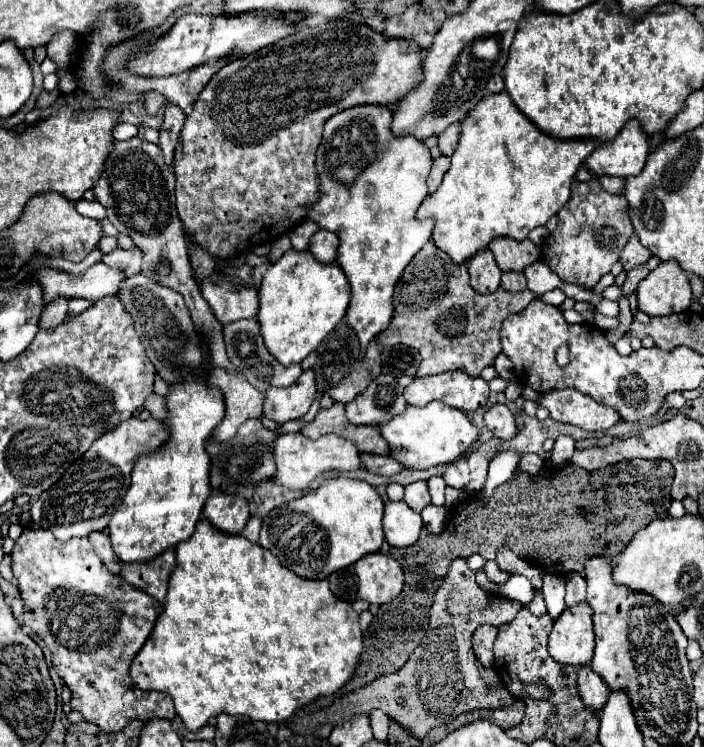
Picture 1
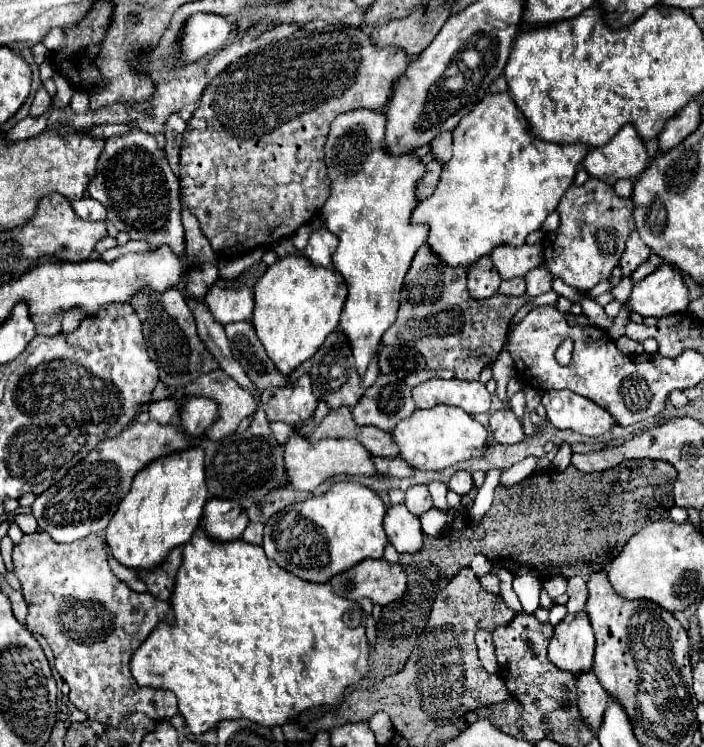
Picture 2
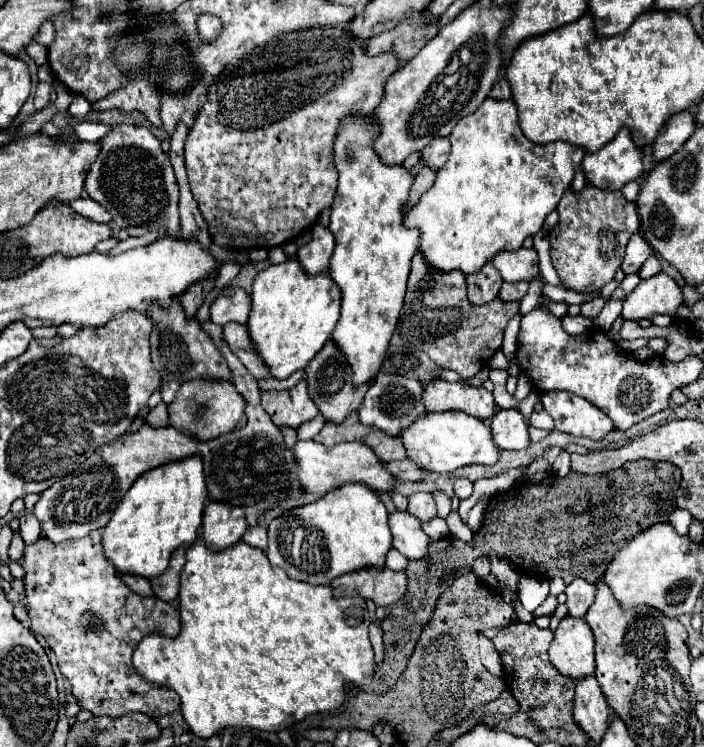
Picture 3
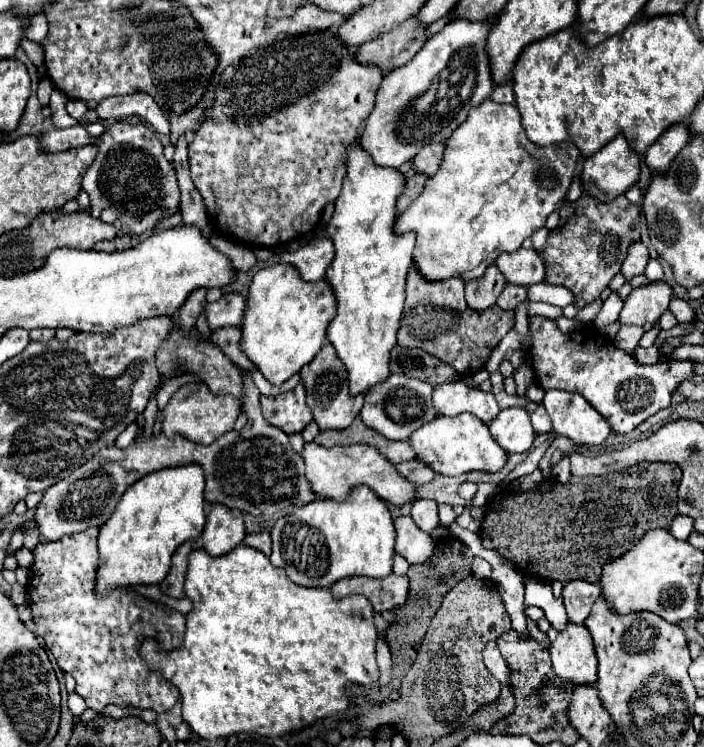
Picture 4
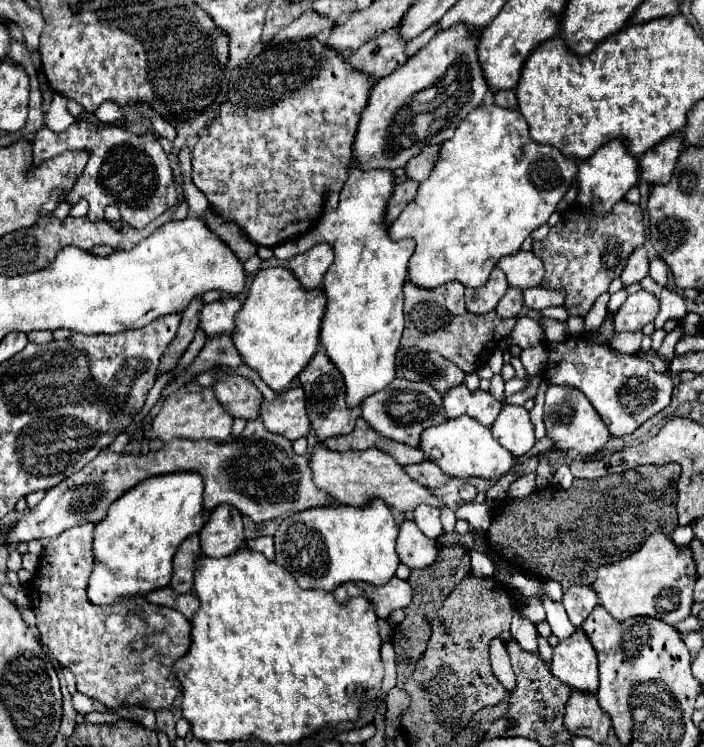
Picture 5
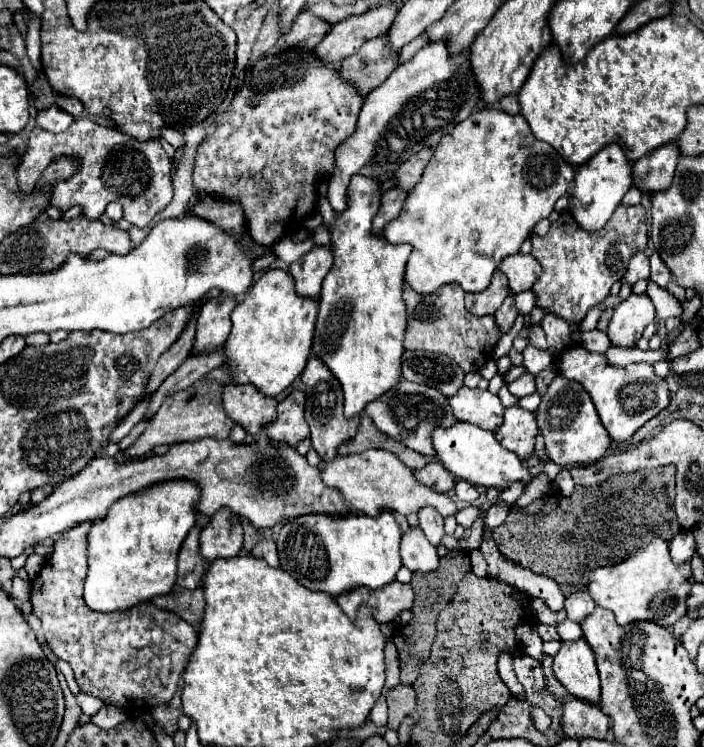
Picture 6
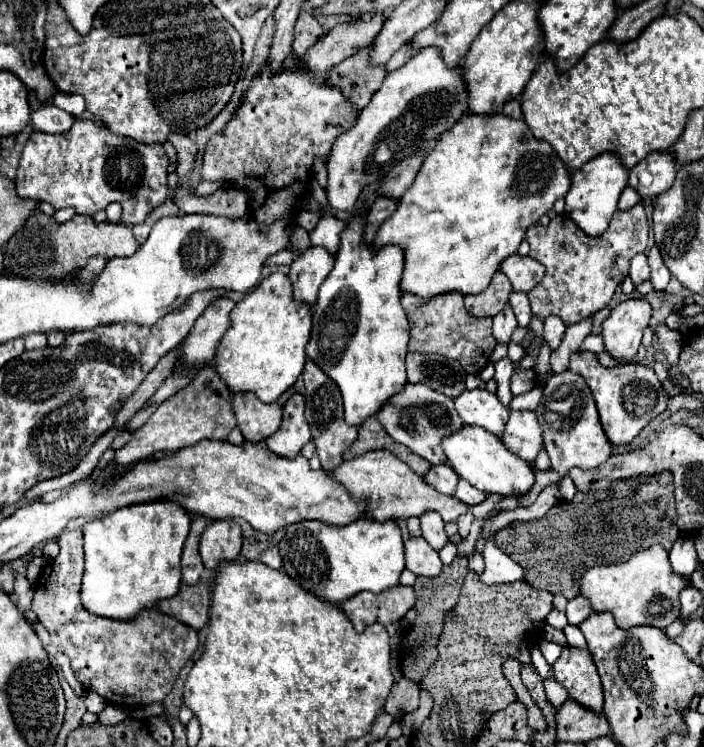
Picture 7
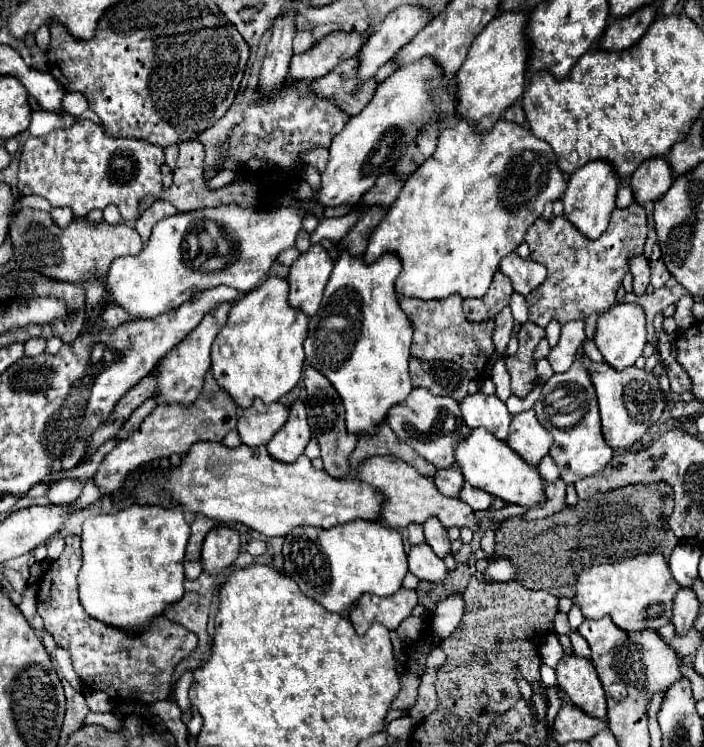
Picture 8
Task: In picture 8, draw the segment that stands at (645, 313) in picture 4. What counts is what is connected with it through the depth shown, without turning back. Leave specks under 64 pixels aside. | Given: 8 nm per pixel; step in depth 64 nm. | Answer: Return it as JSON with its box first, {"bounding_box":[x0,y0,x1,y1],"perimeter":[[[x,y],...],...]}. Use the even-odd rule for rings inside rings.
{"bounding_box":[594,302,646,370],"perimeter":[[[624,302],[624,304],[616,304],[610,310],[606,310],[600,318],[598,318],[598,328],[596,328],[596,338],[594,338],[598,350],[602,352],[604,360],[616,368],[622,370],[626,366],[632,366],[638,356],[642,354],[642,348],[646,344],[646,314],[644,308],[640,304],[634,302]]]}

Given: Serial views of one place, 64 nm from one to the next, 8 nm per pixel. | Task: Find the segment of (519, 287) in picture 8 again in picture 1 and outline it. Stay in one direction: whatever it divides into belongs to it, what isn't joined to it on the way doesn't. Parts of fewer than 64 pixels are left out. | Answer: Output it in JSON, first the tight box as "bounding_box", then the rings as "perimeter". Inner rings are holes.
{"bounding_box":[488,238,540,272],"perimeter":[[[496,238],[492,246],[488,246],[496,258],[500,270],[516,270],[522,272],[526,266],[540,258],[538,246],[532,244],[528,238],[524,242],[512,242],[512,238]]]}

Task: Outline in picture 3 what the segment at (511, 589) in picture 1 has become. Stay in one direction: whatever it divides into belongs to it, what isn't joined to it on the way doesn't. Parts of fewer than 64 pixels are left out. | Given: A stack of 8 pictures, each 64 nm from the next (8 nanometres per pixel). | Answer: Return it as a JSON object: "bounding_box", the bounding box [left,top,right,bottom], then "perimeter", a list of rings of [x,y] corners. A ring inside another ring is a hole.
{"bounding_box":[518,574,548,612],"perimeter":[[[522,574],[518,580],[518,598],[528,612],[534,612],[548,596],[548,582]]]}

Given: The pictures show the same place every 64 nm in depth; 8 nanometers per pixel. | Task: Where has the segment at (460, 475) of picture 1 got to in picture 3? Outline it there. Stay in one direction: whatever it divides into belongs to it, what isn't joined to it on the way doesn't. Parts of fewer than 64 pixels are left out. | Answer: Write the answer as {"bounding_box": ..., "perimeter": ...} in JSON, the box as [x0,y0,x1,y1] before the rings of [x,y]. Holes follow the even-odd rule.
{"bounding_box":[454,478,472,500],"perimeter":[[[458,478],[454,482],[454,494],[462,500],[462,498],[468,498],[472,494],[472,482],[468,478]]]}

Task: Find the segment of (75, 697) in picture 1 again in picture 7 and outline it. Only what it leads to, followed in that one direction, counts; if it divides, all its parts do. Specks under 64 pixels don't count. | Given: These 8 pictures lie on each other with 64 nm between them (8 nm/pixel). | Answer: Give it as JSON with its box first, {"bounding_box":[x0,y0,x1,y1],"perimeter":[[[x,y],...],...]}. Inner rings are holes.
{"bounding_box":[32,532,200,704],"perimeter":[[[64,532],[58,538],[60,554],[34,582],[32,610],[48,630],[54,648],[66,654],[78,682],[96,692],[108,704],[154,704],[174,688],[182,666],[192,658],[200,640],[198,632],[180,620],[148,608],[130,620],[100,618],[84,610],[80,602],[80,578],[84,574],[84,532]]]}

